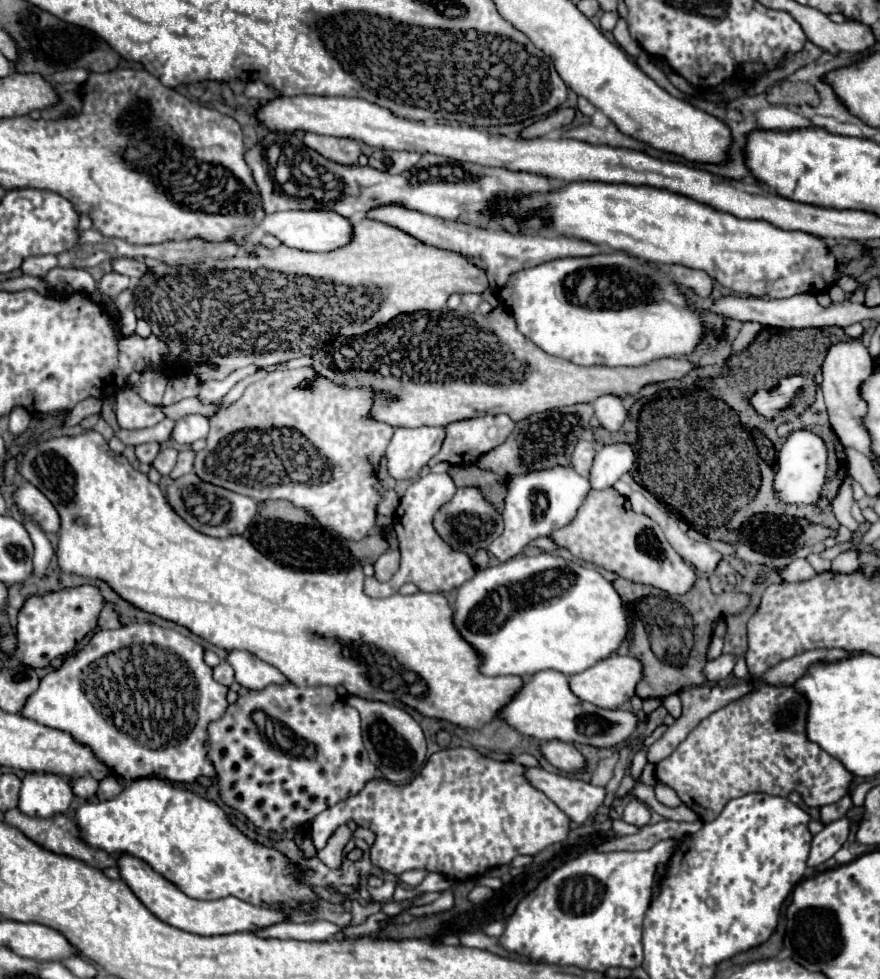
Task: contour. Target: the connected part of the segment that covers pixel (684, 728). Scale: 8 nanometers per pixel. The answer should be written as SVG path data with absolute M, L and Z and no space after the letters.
M742 682L742 684L736 684L736 686L732 686L732 688L720 688L720 686L710 686L710 684L702 684L702 686L694 686L694 688L688 688L688 690L682 690L680 692L680 700L682 700L682 714L680 714L680 718L676 718L676 722L664 732L664 736L660 738L660 740L656 740L652 746L650 746L650 752L648 752L648 762L652 762L652 764L658 764L660 760L664 760L664 758L668 758L672 752L674 752L674 748L690 734L690 730L694 730L704 718L708 718L712 712L716 712L716 710L720 710L720 708L724 708L724 704L728 704L728 702L732 702L732 700L736 700L736 698L740 698L740 696L744 696L746 692L750 692L752 690L752 686L750 686L750 682Z

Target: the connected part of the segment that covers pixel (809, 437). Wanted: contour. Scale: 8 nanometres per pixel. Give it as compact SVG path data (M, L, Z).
M794 430L784 440L774 464L774 494L784 504L812 504L824 486L828 454L824 440L810 430Z

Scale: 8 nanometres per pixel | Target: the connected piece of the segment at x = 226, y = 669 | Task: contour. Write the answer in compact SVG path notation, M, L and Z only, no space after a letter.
M220 662L216 668L214 668L214 680L224 684L224 686L230 686L234 682L234 670L228 662Z

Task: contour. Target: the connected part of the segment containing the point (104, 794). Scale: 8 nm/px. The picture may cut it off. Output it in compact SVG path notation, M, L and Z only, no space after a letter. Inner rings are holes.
M106 778L100 782L98 788L98 800L112 800L124 792L124 786L116 778Z

